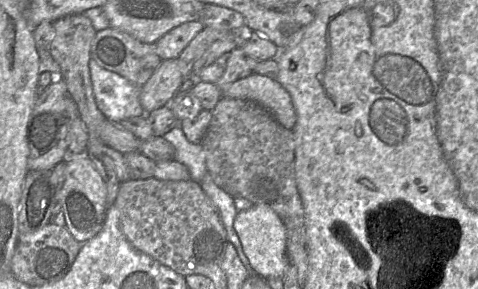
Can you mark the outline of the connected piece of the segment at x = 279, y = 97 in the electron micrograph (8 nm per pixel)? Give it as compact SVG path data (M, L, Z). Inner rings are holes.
M253 73L238 79L222 91L222 98L249 100L266 109L287 130L296 123L296 113L289 93L277 81Z

